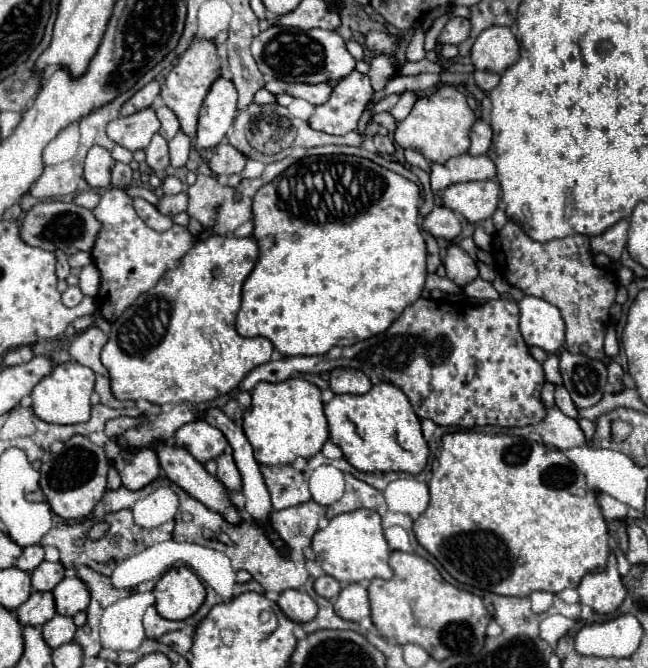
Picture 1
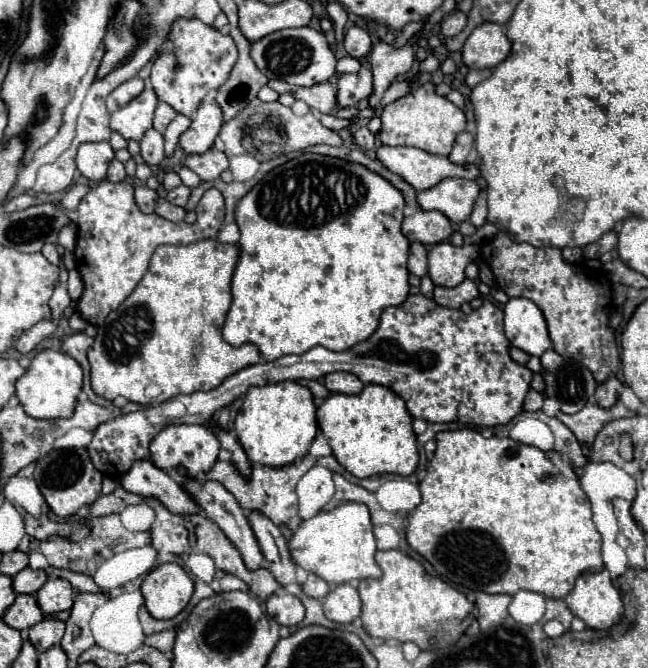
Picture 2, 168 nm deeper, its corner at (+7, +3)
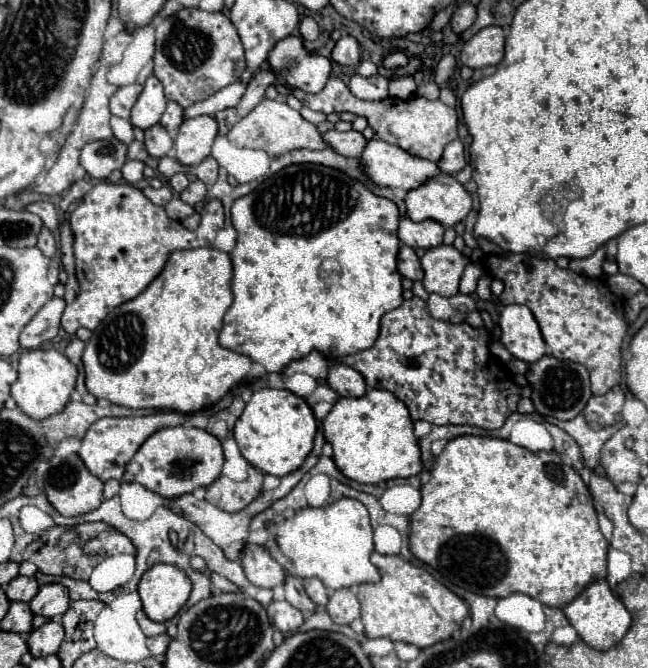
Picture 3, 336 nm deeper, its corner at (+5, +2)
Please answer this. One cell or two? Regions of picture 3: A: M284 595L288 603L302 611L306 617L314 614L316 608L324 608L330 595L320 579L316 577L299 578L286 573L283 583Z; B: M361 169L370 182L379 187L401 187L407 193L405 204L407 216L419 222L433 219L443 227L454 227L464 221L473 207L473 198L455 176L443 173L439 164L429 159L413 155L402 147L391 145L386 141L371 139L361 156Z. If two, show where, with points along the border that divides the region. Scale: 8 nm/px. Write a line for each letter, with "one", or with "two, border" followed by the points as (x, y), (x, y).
A: two, border (303, 579), (301, 581), (302, 587), (307, 596), (318, 607)
B: two, border (441, 172), (425, 182), (409, 191)

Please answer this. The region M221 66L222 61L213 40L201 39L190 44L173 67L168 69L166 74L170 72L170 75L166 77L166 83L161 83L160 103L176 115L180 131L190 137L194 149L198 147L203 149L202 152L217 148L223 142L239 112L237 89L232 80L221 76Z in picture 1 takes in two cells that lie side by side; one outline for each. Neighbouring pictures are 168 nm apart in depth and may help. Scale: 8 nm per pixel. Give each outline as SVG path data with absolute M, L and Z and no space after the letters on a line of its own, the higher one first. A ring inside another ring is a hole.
M201 39L198 43L190 44L173 67L168 69L166 74L170 72L170 75L166 77L166 83L164 81L161 83L160 103L166 105L176 115L180 123L180 131L188 135L192 142L197 135L197 121L201 105L212 82L221 76L221 66L222 61L213 40Z
M219 76L212 82L199 112L194 149L206 152L223 142L239 112L238 97L232 80Z

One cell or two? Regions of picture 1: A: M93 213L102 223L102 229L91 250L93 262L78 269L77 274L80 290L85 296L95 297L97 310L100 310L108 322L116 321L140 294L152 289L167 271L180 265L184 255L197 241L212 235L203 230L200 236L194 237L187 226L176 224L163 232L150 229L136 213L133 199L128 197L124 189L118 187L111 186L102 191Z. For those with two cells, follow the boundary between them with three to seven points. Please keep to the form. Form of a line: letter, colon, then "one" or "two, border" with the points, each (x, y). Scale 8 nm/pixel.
A: two, border (93, 262), (99, 271), (99, 290), (95, 297)

